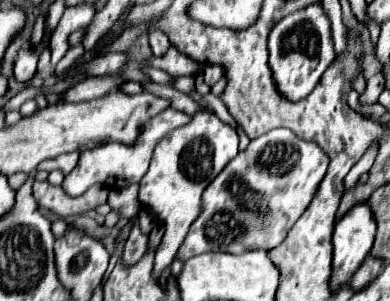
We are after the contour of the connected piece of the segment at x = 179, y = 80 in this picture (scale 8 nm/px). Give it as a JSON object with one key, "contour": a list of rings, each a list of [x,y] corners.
{"contour":[[[191,76],[176,77],[172,86],[183,93],[190,93],[195,90],[195,79]]]}

